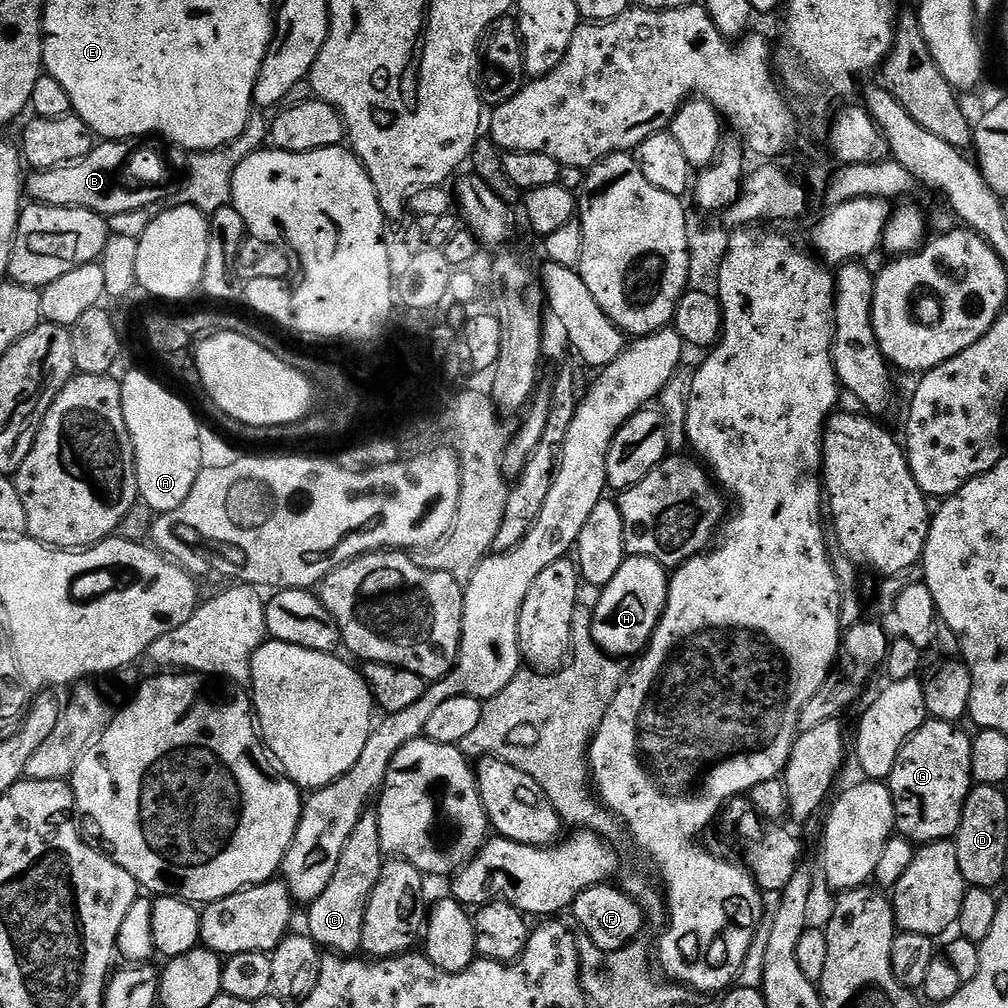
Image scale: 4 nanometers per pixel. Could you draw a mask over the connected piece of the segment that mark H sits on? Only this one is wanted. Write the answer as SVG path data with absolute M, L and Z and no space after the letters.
M629 555L622 562L618 574L599 593L600 601L592 608L592 637L596 639L596 645L609 656L625 658L624 656L635 657L643 653L652 641L652 635L656 633L656 628L660 624L660 619L664 613L664 608L668 605L668 582L670 572L663 564L657 560L651 560L645 556Z

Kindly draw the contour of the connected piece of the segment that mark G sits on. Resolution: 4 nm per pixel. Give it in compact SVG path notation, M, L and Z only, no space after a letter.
M930 718L908 739L886 781L894 798L899 835L917 846L955 837L964 803L974 787L971 753L972 736L950 720Z

